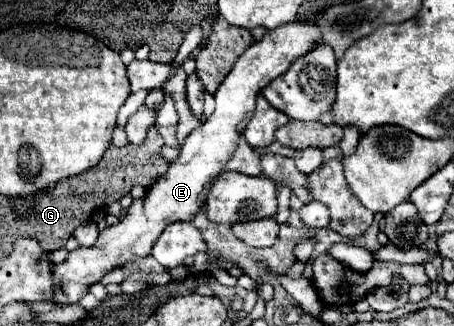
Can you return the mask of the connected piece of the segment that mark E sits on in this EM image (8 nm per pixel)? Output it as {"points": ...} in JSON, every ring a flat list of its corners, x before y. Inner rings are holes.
{"points":[[315,17,307,21,285,23,277,29,271,29,261,41,255,41,237,59,235,67,217,89,213,115,207,117,205,123,185,139,185,143,181,145,179,159,173,161,173,165,169,165,167,175,157,179,157,183,149,187,147,197,133,201,127,215,117,225,107,227,103,233,99,233,99,239,93,247,79,247,69,253,65,263,55,265,53,275,57,277,57,285,63,289,63,297,55,297,53,301,77,303,87,293,87,287,91,283,97,283,113,267,147,257,151,253,153,243,159,239,161,231,169,223,191,221,205,205,211,185,225,169,227,161,233,157,239,137,249,123,249,115,253,113,257,93,277,75,285,73,289,69,289,63,293,63,297,55,311,51,319,41,321,41,321,31,315,23]]}

